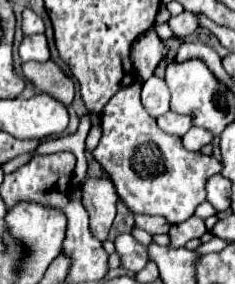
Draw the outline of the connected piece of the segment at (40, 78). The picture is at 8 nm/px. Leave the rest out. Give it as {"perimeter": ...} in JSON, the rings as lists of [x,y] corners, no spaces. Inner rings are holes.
{"perimeter":[[[47,60],[47,62],[25,62],[23,64],[23,74],[41,92],[55,96],[57,100],[65,102],[65,106],[71,104],[73,94],[75,94],[73,80],[69,76],[65,76],[65,72],[53,60]]]}

